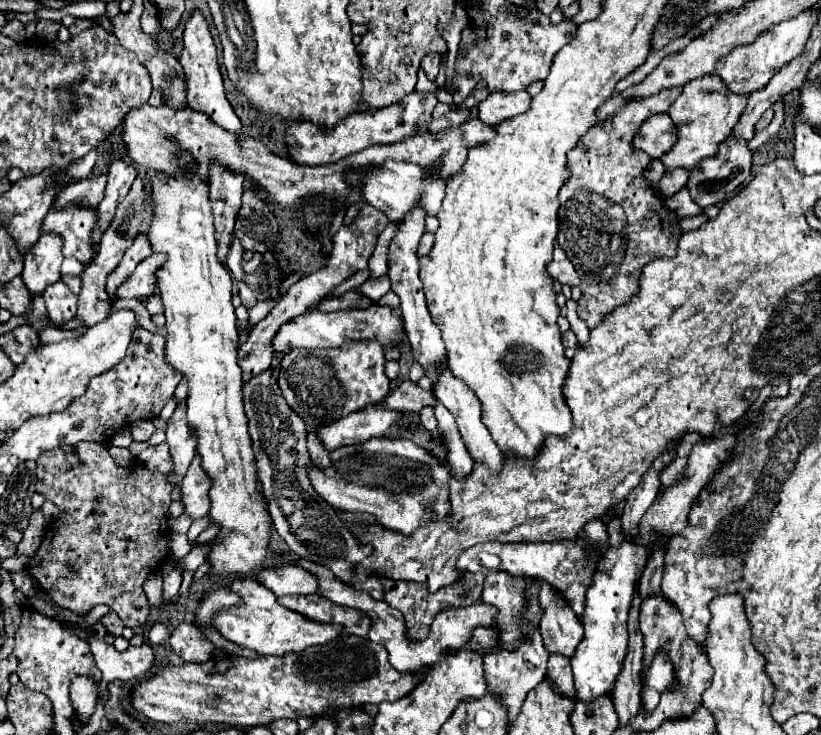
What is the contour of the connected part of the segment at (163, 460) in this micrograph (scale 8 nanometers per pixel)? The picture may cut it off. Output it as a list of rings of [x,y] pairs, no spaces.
[[[161,443],[161,445],[155,445],[155,447],[147,447],[137,457],[137,461],[141,465],[145,465],[149,471],[159,471],[159,473],[165,473],[165,475],[169,475],[169,471],[173,471],[173,461],[169,459],[167,443]]]

